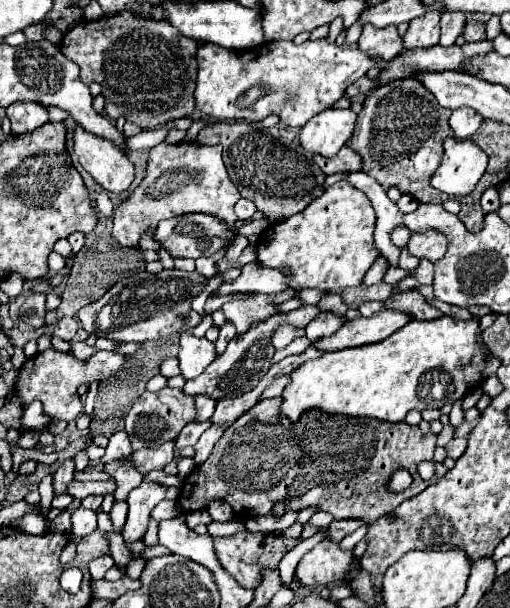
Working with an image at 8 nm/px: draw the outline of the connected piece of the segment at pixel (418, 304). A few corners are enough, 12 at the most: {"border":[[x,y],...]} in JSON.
{"border":[[418,289],[384,301],[388,309],[414,319],[438,319],[444,313],[426,303]]}

